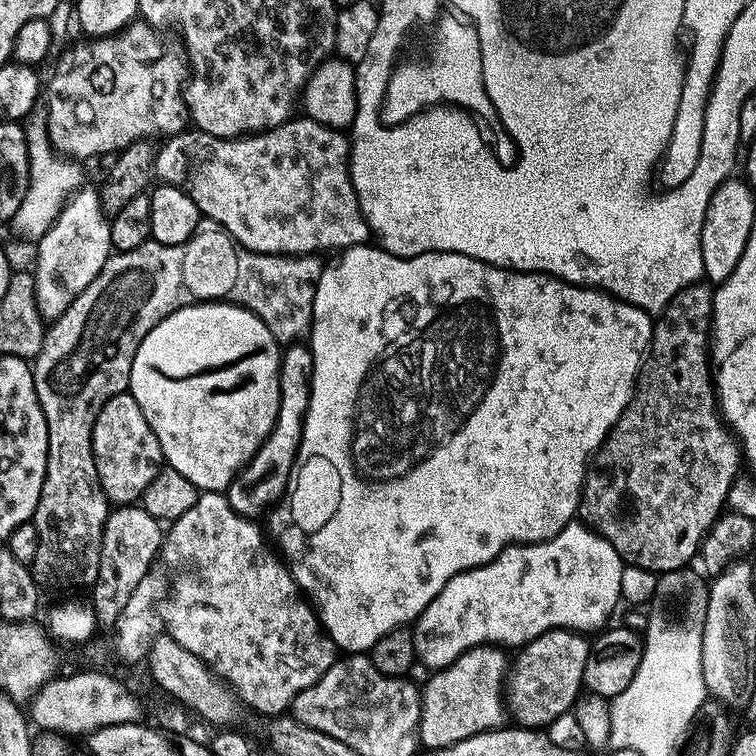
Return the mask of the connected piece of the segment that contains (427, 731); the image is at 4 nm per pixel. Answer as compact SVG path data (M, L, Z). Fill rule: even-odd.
M480 644L476 648L466 650L454 662L446 667L433 671L432 676L422 684L420 694L420 727L418 740L425 749L445 748L451 744L462 742L474 734L490 732L501 727L506 720L506 669L509 657L504 657L505 649L491 644Z

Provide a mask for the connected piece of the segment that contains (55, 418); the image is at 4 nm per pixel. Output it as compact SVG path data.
M216 226L209 229L209 232L197 231L195 236L181 244L160 244L149 238L134 250L109 256L98 278L94 278L94 282L90 282L90 286L86 286L78 298L74 298L72 305L58 319L47 325L42 350L32 364L38 402L42 406L42 414L46 414L48 461L34 517L38 530L38 554L34 554L30 565L32 577L45 589L88 590L96 583L110 501L104 496L92 453L94 422L110 398L128 391L134 354L138 354L142 338L146 338L146 334L150 334L158 322L192 304L227 302L250 310L263 322L266 330L274 334L277 344L281 346L303 341L311 333L316 283L325 269L325 265L320 264L321 257L316 254L275 256L251 252L249 248L243 248L229 232Z

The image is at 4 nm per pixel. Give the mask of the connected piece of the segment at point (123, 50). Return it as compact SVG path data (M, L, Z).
M133 22L113 36L81 39L81 44L61 54L56 73L46 84L48 138L58 152L68 158L104 156L107 152L116 154L121 148L139 140L152 142L155 136L176 136L189 127L190 115L184 89L190 79L190 64L183 51L164 52L157 60L152 60L152 44L160 40L156 32L159 31L151 24Z

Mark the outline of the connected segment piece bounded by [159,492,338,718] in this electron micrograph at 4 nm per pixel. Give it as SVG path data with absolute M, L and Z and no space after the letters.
M201 492L198 502L194 502L194 506L190 506L190 510L186 510L186 514L182 514L182 518L171 521L164 537L162 564L164 560L168 572L166 571L166 599L159 605L159 610L160 619L164 621L164 632L172 636L174 642L178 642L178 646L186 646L186 650L190 650L190 654L197 656L214 675L220 677L243 703L245 700L254 711L261 712L264 718L271 718L287 713L291 709L293 698L302 690L306 690L316 683L318 678L322 678L322 674L326 674L326 670L330 670L332 663L338 659L338 649L334 641L328 637L323 624L320 623L317 609L309 603L296 584L287 563L277 555L266 536L266 541L264 541L264 536L256 524L259 523L236 513L230 506L225 493Z

